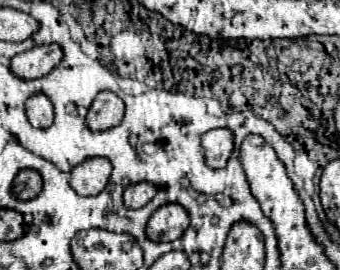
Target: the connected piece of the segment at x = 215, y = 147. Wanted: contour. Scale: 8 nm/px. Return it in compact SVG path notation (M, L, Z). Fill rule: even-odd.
M213 129L201 137L205 163L211 169L223 169L233 151L233 133L229 129Z

